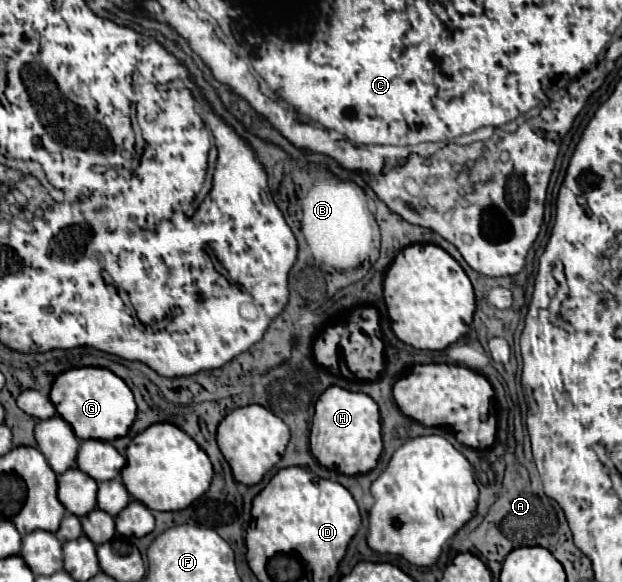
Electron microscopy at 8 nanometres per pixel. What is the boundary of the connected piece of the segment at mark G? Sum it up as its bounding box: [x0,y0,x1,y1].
[50,367,136,441]

